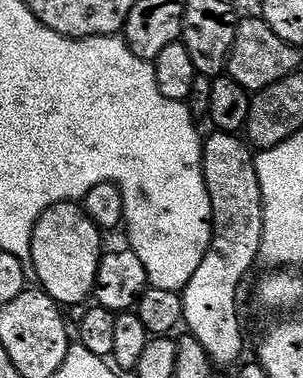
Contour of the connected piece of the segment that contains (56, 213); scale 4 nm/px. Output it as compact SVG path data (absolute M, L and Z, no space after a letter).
M61 203L47 210L34 228L30 259L34 275L36 272L41 282L40 287L61 306L86 303L90 299L90 295L83 292L83 284L87 284L87 224L89 221L90 219L85 216L78 203Z

